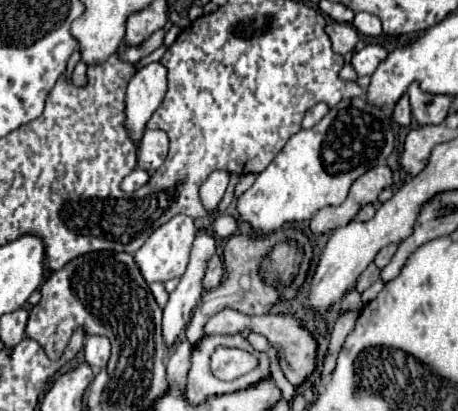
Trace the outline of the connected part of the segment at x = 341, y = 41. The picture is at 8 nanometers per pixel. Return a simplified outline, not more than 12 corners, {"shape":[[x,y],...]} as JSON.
{"shape":[[348,23],[326,25],[332,49],[340,55],[354,51],[358,31]]}

